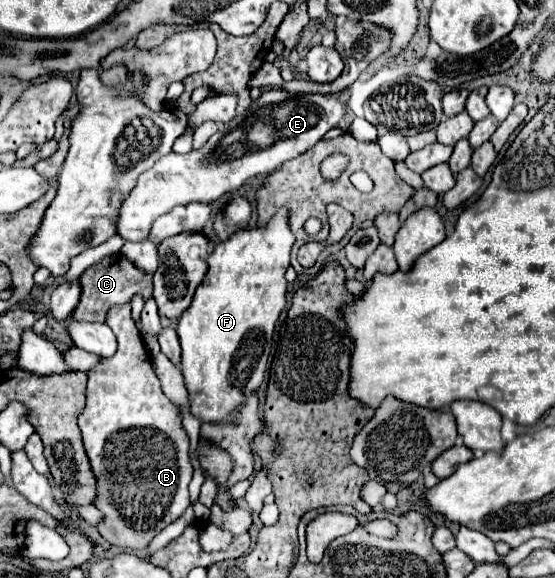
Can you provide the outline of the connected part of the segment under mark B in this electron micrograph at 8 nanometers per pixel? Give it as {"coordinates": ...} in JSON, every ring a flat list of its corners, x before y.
{"coordinates":[[113,306,107,314,107,326,115,332,119,348,115,356,103,358,93,370,87,372,87,406,79,416,79,428,91,470,97,478,97,496,93,506,103,512,103,520,97,524,97,530,99,534,105,532,105,540,109,544,133,552,147,548,155,534,159,534,187,510,187,486,193,476,193,466,187,456,189,438,181,426,177,406,161,390,159,378,153,372,151,356,147,354,143,338,131,318,131,306]]}

